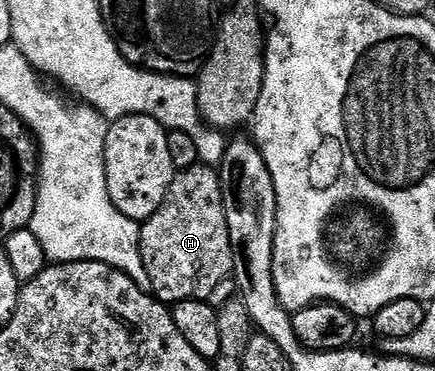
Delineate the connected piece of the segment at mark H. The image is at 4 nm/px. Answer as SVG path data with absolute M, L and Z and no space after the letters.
M202 163L193 169L176 172L173 183L165 195L165 203L139 230L139 250L149 275L150 292L164 305L173 307L179 301L206 301L217 285L232 276L235 256L229 235L229 223L223 210L223 185L214 168Z

